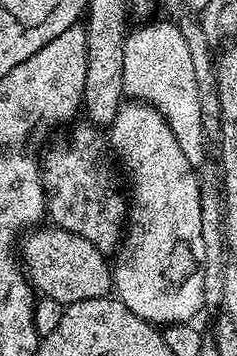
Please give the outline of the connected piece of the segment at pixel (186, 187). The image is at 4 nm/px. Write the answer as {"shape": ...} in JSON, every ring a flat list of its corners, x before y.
{"shape":[[129,100,122,104,107,127,107,137,111,144,115,144,115,152,125,154,127,173,133,170,127,233,113,266,116,297,131,308,135,316,154,324,193,322,204,307,204,246,198,171,183,154,183,148,179,146,179,140,175,140,175,132,171,132,167,120,147,102]]}

